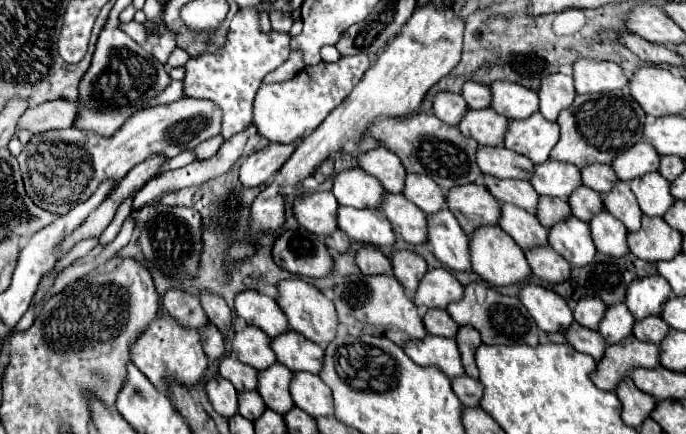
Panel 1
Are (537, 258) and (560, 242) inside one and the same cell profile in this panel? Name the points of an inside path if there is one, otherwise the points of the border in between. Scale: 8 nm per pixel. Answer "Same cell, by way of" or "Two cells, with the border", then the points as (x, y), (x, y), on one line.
Two cells, with the border (549, 245), (551, 245), (555, 252), (563, 256), (572, 267)

